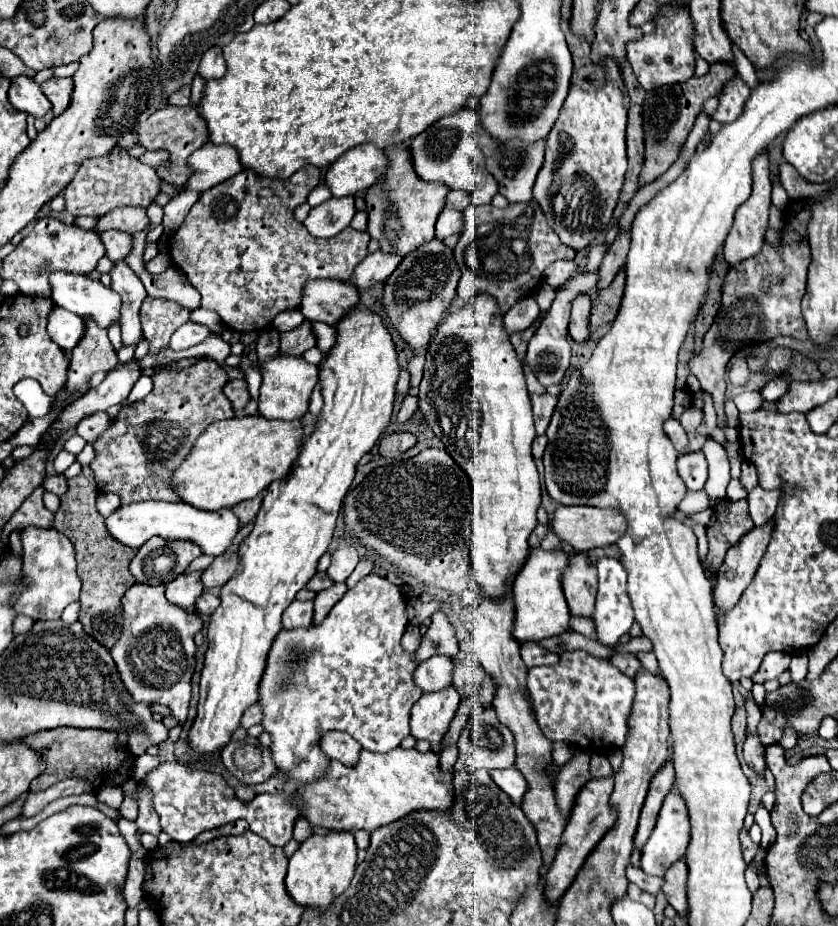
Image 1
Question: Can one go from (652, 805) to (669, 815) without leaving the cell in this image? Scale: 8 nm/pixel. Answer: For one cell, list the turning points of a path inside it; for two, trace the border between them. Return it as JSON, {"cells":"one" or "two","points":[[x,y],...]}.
{"cells":"two","points":[[641,851],[643,851],[643,847],[654,831],[664,798],[674,790]]}

